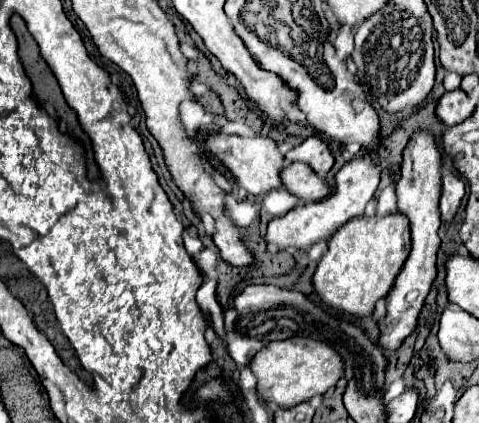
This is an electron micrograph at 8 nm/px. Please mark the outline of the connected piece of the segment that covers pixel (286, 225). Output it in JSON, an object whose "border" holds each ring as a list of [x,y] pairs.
{"border":[[[365,153],[361,157],[351,159],[335,175],[335,189],[327,199],[309,203],[309,205],[297,205],[287,215],[277,217],[269,223],[269,229],[265,235],[267,245],[269,245],[267,249],[271,253],[277,253],[281,249],[307,249],[321,239],[329,239],[337,227],[341,227],[343,223],[347,223],[349,219],[357,215],[363,215],[365,205],[375,195],[379,179],[381,179],[381,167],[373,153]]]}

